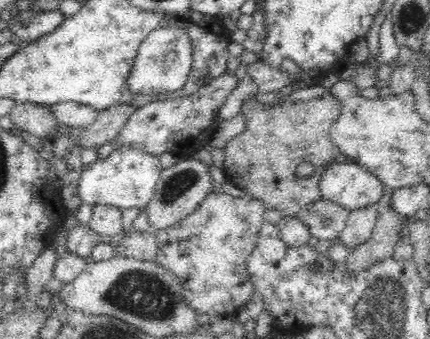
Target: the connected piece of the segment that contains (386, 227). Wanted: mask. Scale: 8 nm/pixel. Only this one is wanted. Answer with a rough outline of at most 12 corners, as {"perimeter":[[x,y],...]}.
{"perimeter":[[385,186],[371,237],[350,252],[344,270],[360,272],[392,257],[402,222]]}

